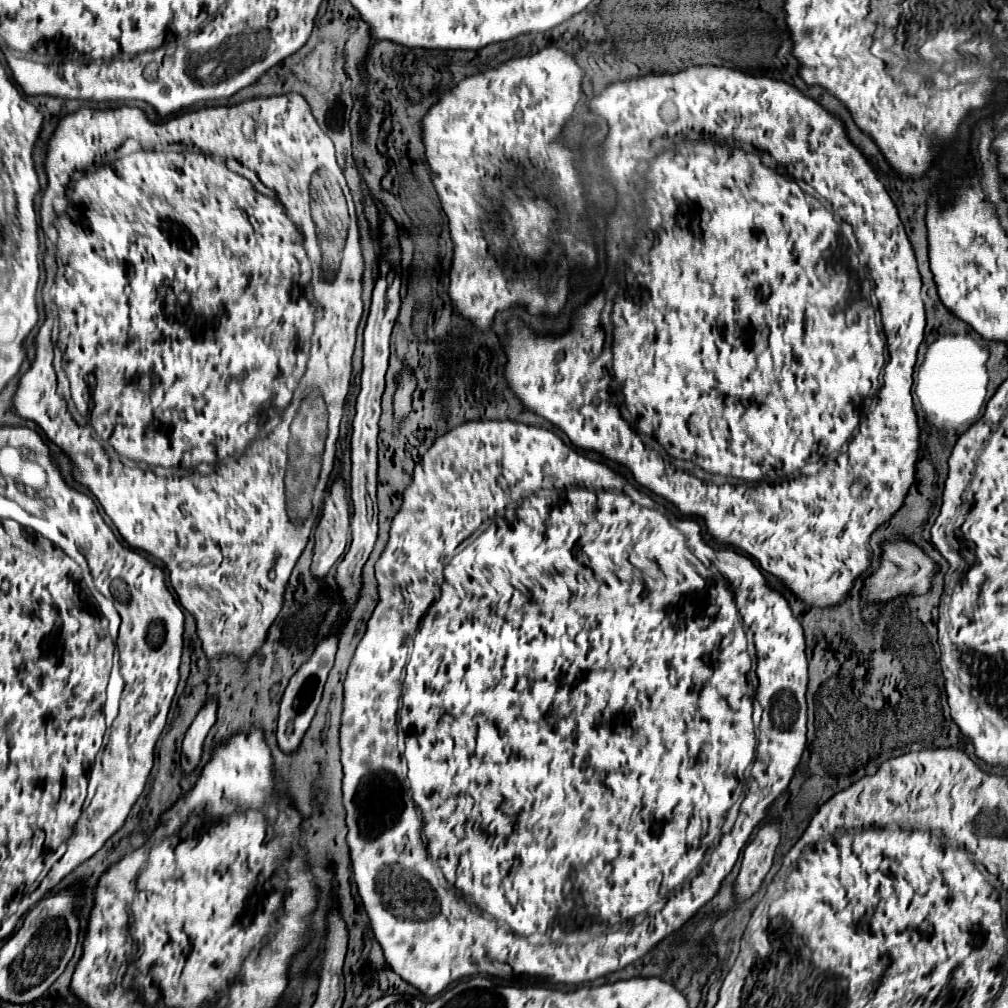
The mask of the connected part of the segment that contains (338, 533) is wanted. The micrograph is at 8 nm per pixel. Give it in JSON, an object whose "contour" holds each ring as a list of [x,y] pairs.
{"contour":[[[339,480],[333,484],[323,504],[323,514],[315,532],[315,552],[311,562],[311,576],[317,582],[321,582],[331,566],[339,562],[349,542],[351,512],[345,494],[345,484]]]}

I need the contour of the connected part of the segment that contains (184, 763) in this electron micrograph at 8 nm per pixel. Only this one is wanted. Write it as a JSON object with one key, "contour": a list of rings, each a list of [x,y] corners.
{"contour":[[[213,698],[205,704],[205,708],[197,714],[191,728],[187,730],[187,736],[181,746],[181,768],[185,774],[191,774],[201,760],[201,746],[203,740],[207,738],[209,728],[215,724],[215,712],[217,712],[217,700]]]}

